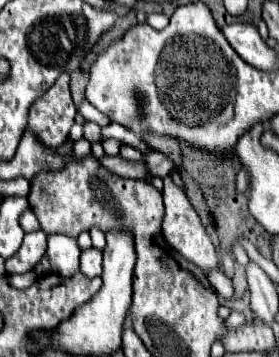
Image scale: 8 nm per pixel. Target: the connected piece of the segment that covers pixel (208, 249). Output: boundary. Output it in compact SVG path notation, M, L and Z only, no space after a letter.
M164 177L164 207L166 207L166 213L164 213L164 221L162 221L162 235L164 235L164 241L176 249L182 257L186 257L190 263L194 263L204 275L208 275L208 271L216 269L218 267L218 257L216 257L216 247L206 231L206 227L202 225L196 209L190 205L188 197L184 195L184 191L172 181L172 177Z

